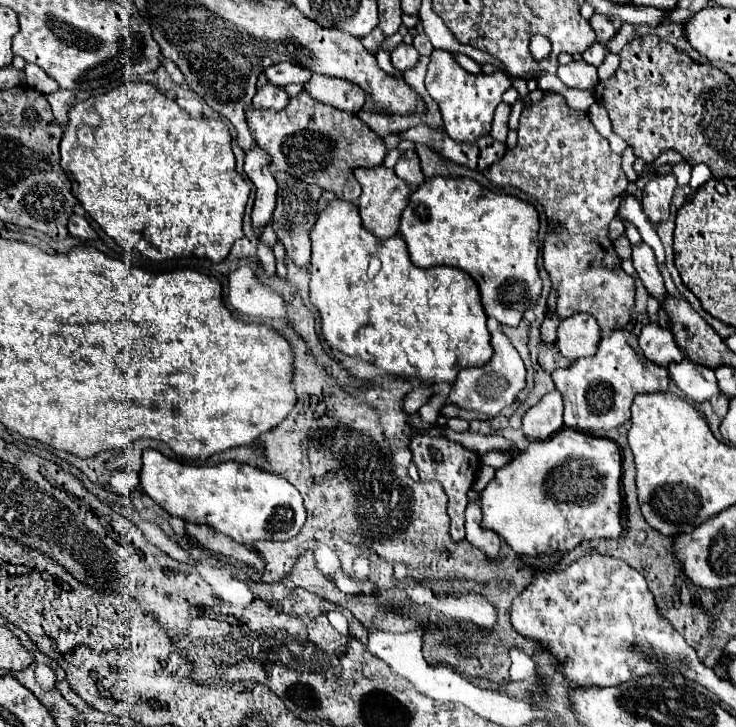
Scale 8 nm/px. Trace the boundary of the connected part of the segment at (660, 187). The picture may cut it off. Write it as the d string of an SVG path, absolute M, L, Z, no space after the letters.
M674 173L654 175L648 179L646 187L642 189L642 209L652 223L662 223L668 219L674 189L676 189Z

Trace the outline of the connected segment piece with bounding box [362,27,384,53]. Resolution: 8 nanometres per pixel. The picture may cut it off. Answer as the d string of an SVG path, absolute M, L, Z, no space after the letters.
M376 27L372 33L368 33L366 37L362 37L362 45L368 49L368 51L376 51L378 49L378 45L384 41L384 33Z

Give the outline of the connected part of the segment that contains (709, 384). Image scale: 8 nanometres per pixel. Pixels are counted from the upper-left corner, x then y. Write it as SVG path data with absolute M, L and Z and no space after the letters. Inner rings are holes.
M684 359L682 363L672 363L668 367L670 377L676 381L676 385L686 393L692 401L710 401L714 395L720 395L716 375L712 369L706 369L702 365L694 365L692 361Z

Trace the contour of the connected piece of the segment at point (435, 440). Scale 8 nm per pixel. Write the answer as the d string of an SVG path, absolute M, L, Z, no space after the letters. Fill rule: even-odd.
M426 433L414 435L410 449L414 453L414 463L418 465L422 481L438 481L444 487L446 495L450 497L448 501L448 515L452 519L450 535L454 541L462 541L464 539L464 509L468 503L468 491L472 489L476 471L480 467L480 455L476 451L462 447L456 441L450 441L444 437L430 437Z

